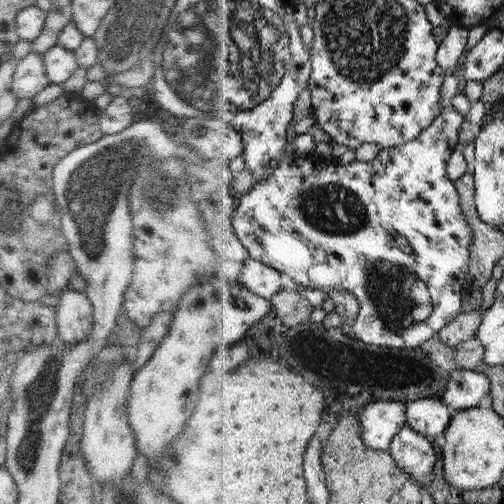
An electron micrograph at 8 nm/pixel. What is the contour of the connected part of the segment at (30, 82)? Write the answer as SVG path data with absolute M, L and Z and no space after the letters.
M30 51L15 66L12 79L12 92L18 100L36 96L51 83L43 64L43 55Z

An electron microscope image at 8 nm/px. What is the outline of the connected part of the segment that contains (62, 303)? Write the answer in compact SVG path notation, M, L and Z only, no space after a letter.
M68 287L62 291L58 297L60 301L54 307L56 310L57 332L60 340L68 345L76 345L82 341L86 341L90 337L93 328L93 306L90 299L85 293L70 290Z

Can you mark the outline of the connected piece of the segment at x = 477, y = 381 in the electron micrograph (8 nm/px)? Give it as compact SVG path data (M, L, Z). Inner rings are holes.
M465 368L452 371L451 374L447 390L441 398L455 412L478 407L491 393L491 383L482 372Z

